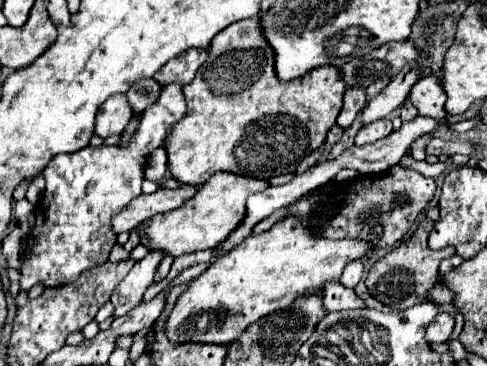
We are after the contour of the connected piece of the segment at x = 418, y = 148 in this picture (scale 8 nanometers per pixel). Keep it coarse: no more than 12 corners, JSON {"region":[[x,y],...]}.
{"region":[[431,134],[415,140],[408,154],[418,161],[425,160],[425,149],[433,138]]}

